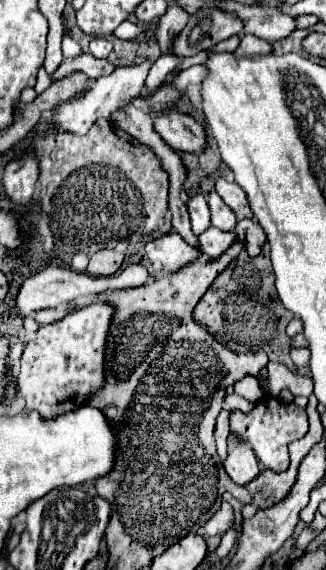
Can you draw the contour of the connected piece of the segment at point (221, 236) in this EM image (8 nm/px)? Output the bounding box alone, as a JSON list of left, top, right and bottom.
[199,227,235,259]

